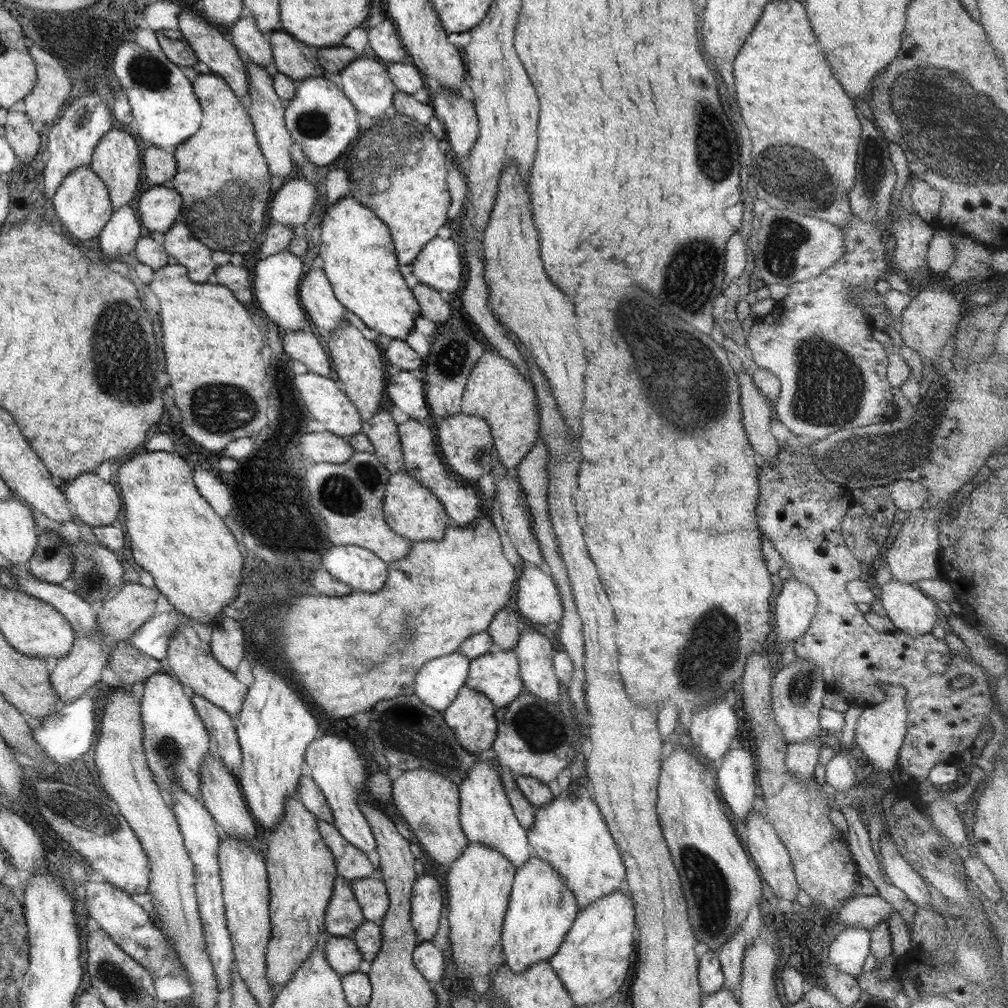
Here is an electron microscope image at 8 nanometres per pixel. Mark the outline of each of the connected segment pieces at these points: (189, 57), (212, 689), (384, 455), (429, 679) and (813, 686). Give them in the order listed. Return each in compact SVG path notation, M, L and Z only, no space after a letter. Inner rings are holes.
M162 29L155 33L162 53L174 62L174 64L186 67L194 66L197 63L197 56L179 29Z
M190 619L181 622L179 628L173 632L165 665L182 684L190 686L197 695L203 696L235 719L241 713L248 687L236 679L235 673L213 657L212 648L198 637L191 623Z
M380 410L370 420L363 421L360 433L364 433L371 440L375 446L376 458L391 474L396 474L405 468L398 425L390 415L390 411Z
M459 651L423 664L415 679L414 694L430 708L446 710L465 686L470 659Z
M798 657L784 665L771 680L771 705L774 720L781 728L782 734L788 743L804 742L808 739L818 739L821 724L819 712L822 698L828 691L821 668L811 660Z

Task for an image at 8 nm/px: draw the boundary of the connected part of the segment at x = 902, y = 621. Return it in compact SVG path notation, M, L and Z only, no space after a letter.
M890 580L880 587L880 600L882 600L882 608L886 610L886 616L890 618L899 632L908 636L928 634L939 623L941 612L935 599L926 596L913 583L906 584Z

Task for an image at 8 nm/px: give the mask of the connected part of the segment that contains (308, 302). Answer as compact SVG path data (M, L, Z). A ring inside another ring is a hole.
M310 269L299 281L298 299L312 324L326 337L330 330L342 327L347 309L342 306L322 269Z

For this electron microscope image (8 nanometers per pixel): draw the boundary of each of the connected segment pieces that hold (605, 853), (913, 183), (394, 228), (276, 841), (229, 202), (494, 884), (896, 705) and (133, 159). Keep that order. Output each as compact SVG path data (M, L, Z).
M571 783L568 788L562 790L560 796L554 797L549 804L536 807L534 815L534 824L527 830L532 854L540 860L545 860L565 880L567 887L576 897L579 909L592 905L599 898L608 896L624 887L625 866L622 862L621 852L608 831L608 826L602 818L598 805L593 800L592 790L589 786L582 787Z
M909 177L910 198L914 210L928 223L932 224L943 204L942 195L921 178Z
M397 91L394 93L392 106L388 107L383 118L376 120L378 124L366 130L358 140L354 139L341 154L341 158L346 158L344 168L354 182L354 186L350 186L351 195L358 198L364 206L370 206L374 214L382 218L382 222L390 228L399 264L414 262L424 245L437 237L438 228L446 225L449 220L447 210L451 198L446 181L446 150L440 149L440 140L427 126L434 116L435 112L429 102L422 103L411 94Z
M296 799L284 803L284 814L276 831L266 834L270 842L265 844L265 867L270 891L271 935L266 945L266 980L278 988L292 980L294 973L313 952L313 948L323 941L326 935L325 913L330 903L334 881L339 877L334 855L320 837L314 814L298 803Z
M212 72L200 73L195 76L194 90L198 90L198 98L202 98L201 106L206 106L206 122L201 122L202 130L198 129L192 138L181 142L182 146L178 145L173 152L177 171L170 186L178 194L182 194L182 202L186 202L186 206L182 206L182 222L190 222L190 226L194 226L194 234L198 234L198 238L202 238L206 246L214 246L214 250L230 254L245 254L250 250L250 244L256 240L260 228L264 226L264 218L268 216L272 175L258 146L252 119L227 82Z
M470 843L446 874L451 959L463 981L470 981L472 976L489 976L504 964L501 930L515 873L516 868L503 854Z
M882 684L878 687L886 693L884 702L864 707L857 719L854 745L866 755L875 770L891 773L897 767L898 753L907 734L907 710L905 705L905 688L893 684Z
M114 126L94 149L92 164L89 167L108 187L114 210L118 210L126 204L132 204L130 200L135 200L134 196L138 190L138 182L140 182L138 174L142 170L142 161L140 160L140 150L136 146L136 138L130 132L126 132L126 128Z

